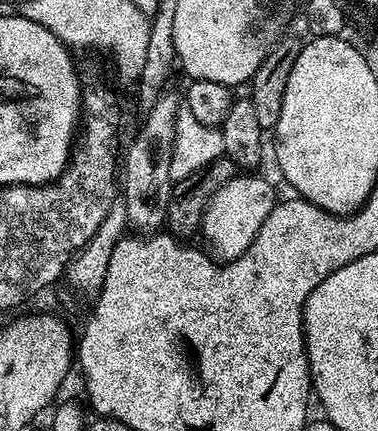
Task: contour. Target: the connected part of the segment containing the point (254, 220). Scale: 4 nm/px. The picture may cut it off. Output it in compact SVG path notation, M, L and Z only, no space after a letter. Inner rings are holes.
M239 173L210 198L202 218L200 235L214 246L215 256L223 255L218 257L226 261L239 259L252 245L260 225L264 225L264 217L272 213L275 202L274 187L258 173Z

